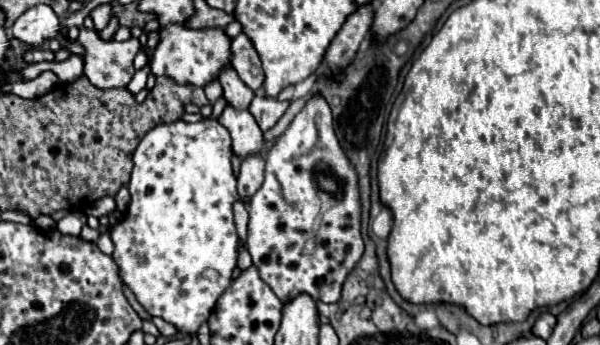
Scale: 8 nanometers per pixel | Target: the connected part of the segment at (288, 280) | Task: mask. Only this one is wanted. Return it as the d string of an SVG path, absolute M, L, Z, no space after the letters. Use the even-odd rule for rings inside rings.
M315 97L307 101L287 131L269 149L265 181L247 203L247 211L247 247L253 265L283 303L291 301L291 297L299 297L299 293L307 293L323 303L339 301L343 281L347 281L351 269L355 269L363 257L365 243L361 237L357 171L335 137L331 109L325 99ZM315 171L325 171L337 177L339 183L343 183L343 193L323 193L313 179ZM307 243L313 243L313 251L309 253L305 253Z

